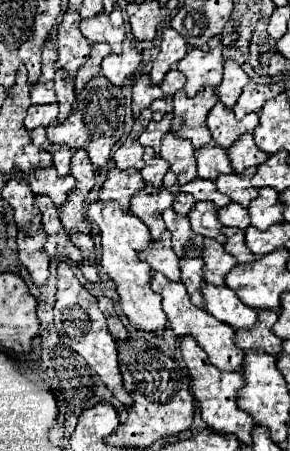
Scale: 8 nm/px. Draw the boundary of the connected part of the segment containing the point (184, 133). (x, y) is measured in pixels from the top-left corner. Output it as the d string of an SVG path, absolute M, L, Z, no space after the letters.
M202 87L194 97L186 97L182 91L174 95L174 119L172 133L192 141L192 145L204 147L212 141L210 129L206 129L206 115L218 103L214 87Z

